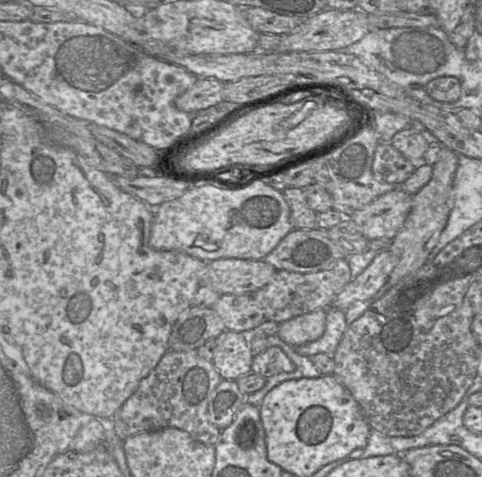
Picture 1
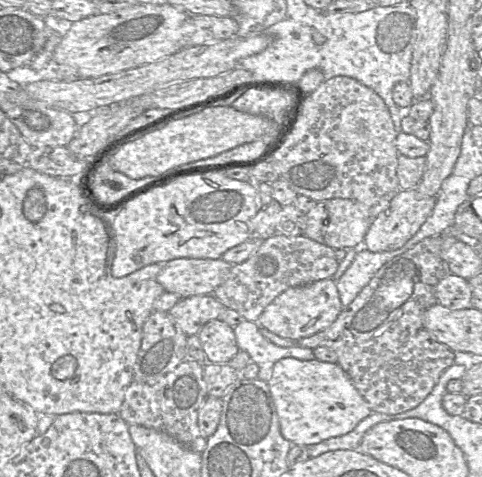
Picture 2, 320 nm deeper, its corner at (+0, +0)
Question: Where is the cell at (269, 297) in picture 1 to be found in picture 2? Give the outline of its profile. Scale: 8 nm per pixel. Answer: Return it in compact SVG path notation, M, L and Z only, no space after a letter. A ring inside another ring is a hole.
M274 234L262 241L247 260L232 265L225 281L212 295L226 308L237 311L245 320L257 322L266 306L291 287L331 278L338 269L334 249L305 235Z

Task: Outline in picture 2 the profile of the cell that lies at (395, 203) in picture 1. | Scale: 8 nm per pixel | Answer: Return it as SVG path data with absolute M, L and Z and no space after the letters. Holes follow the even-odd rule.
M332 198L319 201L306 213L303 235L333 249L351 249L364 241L371 222L365 206L357 201L344 198Z

